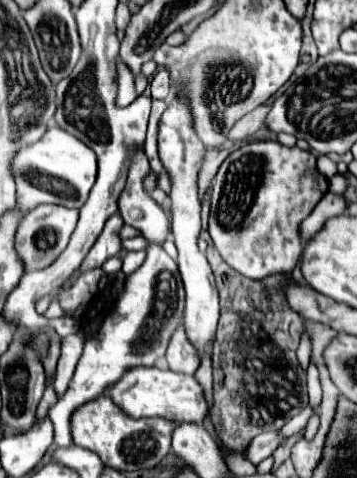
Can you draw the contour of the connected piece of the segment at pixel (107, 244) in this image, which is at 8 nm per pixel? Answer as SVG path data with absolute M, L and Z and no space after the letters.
M111 216L107 222L105 222L105 228L101 232L101 236L97 238L97 242L93 244L91 252L87 254L85 262L81 264L79 272L85 272L85 270L93 270L93 268L99 268L107 258L115 256L119 250L121 250L121 238L119 238L119 228L123 226L123 220L121 216Z

